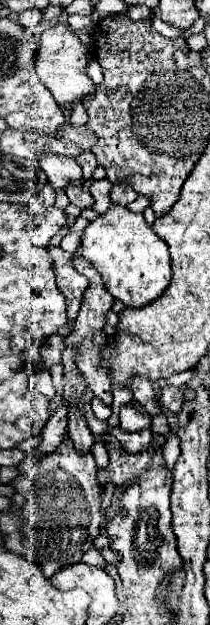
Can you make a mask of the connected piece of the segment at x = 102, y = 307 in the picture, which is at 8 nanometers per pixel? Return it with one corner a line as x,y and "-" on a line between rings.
74,257
74,263
72,263
84,277
88,277
90,285
84,293
84,301
82,301
82,307
78,311
78,317
76,317
76,323
74,323
74,331
72,335
68,337
68,345
72,349
76,349
76,355
74,355
74,363
76,367
80,369
80,373
84,375
86,379
86,385
88,389
98,397
102,399
108,407
112,405
112,391
110,391
110,379
108,379
108,369
102,367
102,349
104,345
108,345
108,335
104,331
104,325
106,325
106,313
112,309
112,297
108,297
108,293
104,293
104,287
100,285
100,275
96,273
96,269
92,269
88,265
88,261
84,261
84,257

